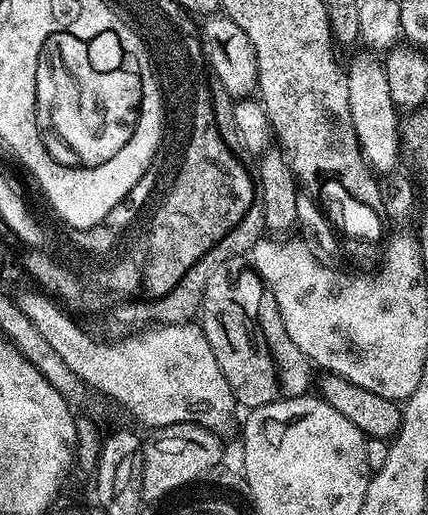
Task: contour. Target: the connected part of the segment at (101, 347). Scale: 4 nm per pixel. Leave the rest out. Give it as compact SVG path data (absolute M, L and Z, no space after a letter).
M42 291L35 292L21 299L18 303L20 311L31 320L32 326L52 345L56 354L60 355L83 386L91 385L96 392L111 397L116 404L123 405L140 424L150 425L151 430L172 424L196 424L217 435L225 435L224 433L230 433L233 429L235 432L236 402L232 395L232 387L228 387L228 379L224 379L224 371L220 371L220 363L216 363L212 347L208 347L208 339L201 324L185 321L183 325L154 325L118 341L97 341L96 338L89 337L69 317L71 314L65 308L57 309L54 297Z

